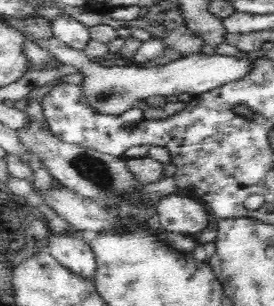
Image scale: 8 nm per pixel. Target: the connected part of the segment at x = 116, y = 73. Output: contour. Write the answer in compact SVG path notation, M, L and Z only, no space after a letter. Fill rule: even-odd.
M48 37L48 40L33 40L38 47L52 53L60 63L66 65L72 65L79 69L79 72L85 76L84 83L81 85L83 90L83 96L92 108L102 114L118 115L126 112L126 109L136 107L137 103L144 101L151 96L178 96L182 93L188 93L189 95L198 96L198 94L204 94L209 92L218 86L233 82L236 79L242 79L247 74L247 70L250 69L252 63L255 62L254 58L236 58L236 56L219 56L218 54L194 54L184 58L180 58L174 62L162 66L140 66L121 63L97 63L95 60L91 60L84 54L84 52L76 49L72 49L62 43L60 43L56 37Z

